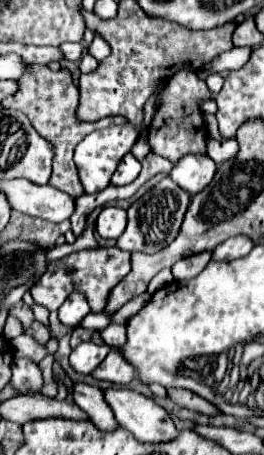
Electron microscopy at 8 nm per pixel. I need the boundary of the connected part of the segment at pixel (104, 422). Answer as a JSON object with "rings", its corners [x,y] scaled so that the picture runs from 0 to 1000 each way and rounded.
{"rings":[[[292,842],[277,855],[277,877],[284,877],[284,890],[307,895],[337,912],[337,921],[360,930],[360,938],[375,947],[413,952],[413,947],[451,943],[451,930],[420,903],[420,895],[405,890],[383,855]]]}

